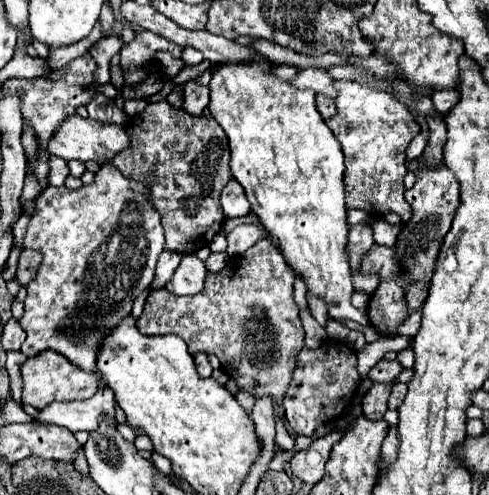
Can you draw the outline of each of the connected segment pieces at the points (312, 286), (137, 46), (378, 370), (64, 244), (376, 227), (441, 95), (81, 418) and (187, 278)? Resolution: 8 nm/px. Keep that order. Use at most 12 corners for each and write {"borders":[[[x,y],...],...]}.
{"borders":[[[222,65],[210,113],[252,213],[328,317],[370,326],[344,155],[314,93]],[[150,31],[122,47],[126,83],[148,75],[156,51],[180,57],[182,47]],[[378,361],[370,369],[374,383],[394,383],[404,367]],[[108,163],[36,197],[26,357],[96,371],[164,251],[144,183]],[[376,219],[374,243],[392,247],[400,227]],[[438,89],[432,101],[440,113],[458,103],[456,89]],[[110,387],[84,401],[50,403],[36,421],[74,433],[116,425]],[[184,255],[166,289],[194,295],[202,289],[206,265]]]}

